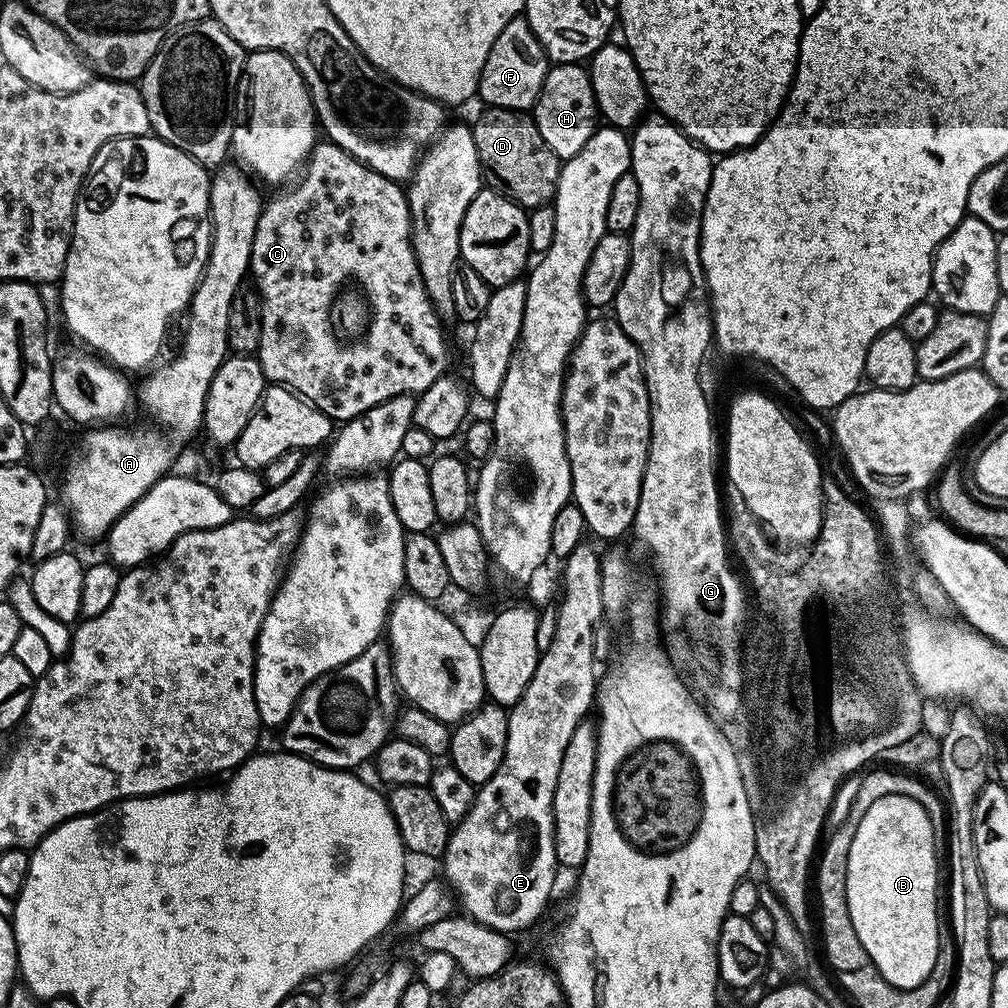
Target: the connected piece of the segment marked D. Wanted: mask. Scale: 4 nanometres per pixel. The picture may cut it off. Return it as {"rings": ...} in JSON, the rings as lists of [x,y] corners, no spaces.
{"rings":[[[485,107],[483,109],[484,113],[477,118],[476,121],[471,121],[470,127],[472,133],[474,134],[474,146],[478,146],[478,162],[480,163],[480,174],[483,183],[487,185],[489,189],[493,192],[500,192],[503,196],[508,196],[515,202],[515,204],[520,205],[521,208],[525,210],[531,210],[534,208],[545,207],[555,197],[556,187],[560,181],[560,166],[561,159],[559,156],[554,154],[554,150],[550,150],[550,146],[546,146],[546,138],[542,138],[542,134],[538,130],[535,119],[527,111],[517,110],[515,108],[489,108]]]}

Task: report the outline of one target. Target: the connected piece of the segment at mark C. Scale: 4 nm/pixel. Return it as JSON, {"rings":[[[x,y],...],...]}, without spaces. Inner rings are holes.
{"rings":[[[318,142],[314,147],[312,147],[311,152],[308,153],[308,158],[306,163],[303,165],[302,173],[304,172],[304,181],[301,184],[296,184],[293,188],[285,187],[283,190],[285,192],[280,192],[272,201],[265,203],[260,209],[260,217],[258,218],[258,226],[254,230],[254,246],[252,247],[252,263],[250,265],[250,276],[251,279],[256,279],[254,281],[254,287],[257,292],[260,293],[260,313],[262,314],[262,334],[260,335],[260,351],[258,353],[258,359],[262,370],[264,371],[265,381],[271,382],[273,384],[282,384],[285,388],[291,388],[297,396],[300,396],[303,400],[309,400],[315,408],[322,410],[322,414],[326,414],[334,422],[343,422],[346,420],[352,420],[358,414],[362,414],[366,410],[370,410],[370,406],[378,406],[382,402],[386,402],[390,398],[395,396],[403,396],[405,394],[419,394],[424,392],[439,376],[445,375],[446,369],[444,368],[448,364],[448,348],[444,345],[444,328],[445,325],[442,323],[439,314],[432,308],[432,303],[430,298],[426,294],[426,286],[422,282],[422,274],[420,273],[420,267],[416,261],[416,251],[412,249],[412,215],[408,209],[408,197],[406,195],[405,189],[401,187],[397,181],[386,178],[382,174],[378,174],[374,170],[367,168],[362,162],[358,162],[350,154],[346,154],[346,150],[342,150],[339,146],[331,142]],[[344,284],[344,288],[349,292],[349,296],[344,300],[344,308],[348,312],[352,312],[348,316],[348,321],[345,322],[344,328],[348,332],[356,332],[364,324],[364,344],[355,344],[354,341],[348,340],[343,344],[342,341],[336,337],[336,324],[332,321],[332,303],[336,300],[336,295],[340,292],[340,287]],[[359,292],[364,292],[364,308],[369,312],[369,316],[365,318],[362,313],[356,312],[360,308],[360,296]]]}

